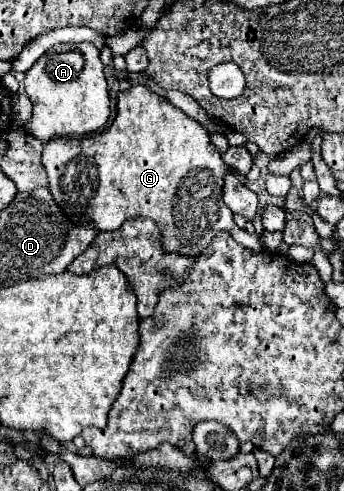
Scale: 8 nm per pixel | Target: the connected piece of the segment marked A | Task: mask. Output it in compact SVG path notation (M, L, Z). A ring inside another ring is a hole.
M90 42L52 46L26 72L24 88L32 100L32 118L22 124L22 130L38 138L42 144L62 136L80 138L84 134L98 132L110 118L104 64L100 60L100 50L90 46Z

